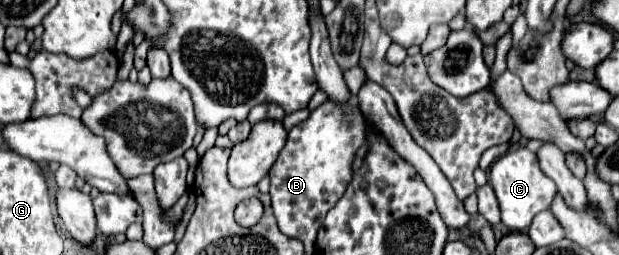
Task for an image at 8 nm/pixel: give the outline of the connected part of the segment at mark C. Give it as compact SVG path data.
M511 147L505 155L493 161L489 169L489 183L495 189L499 209L501 209L501 223L511 231L527 231L533 217L545 209L549 209L557 187L545 173L539 169L537 155L525 147Z

